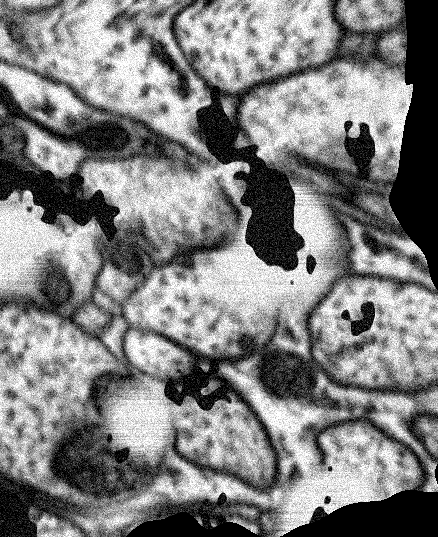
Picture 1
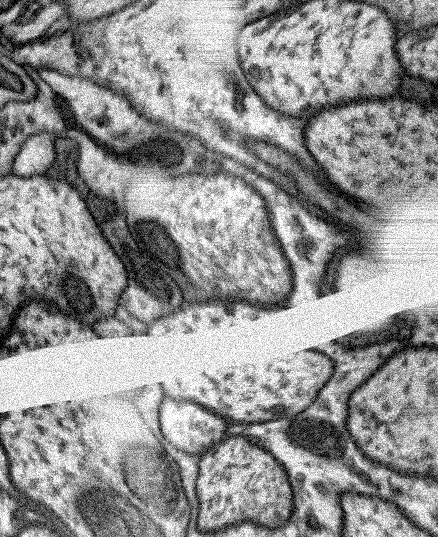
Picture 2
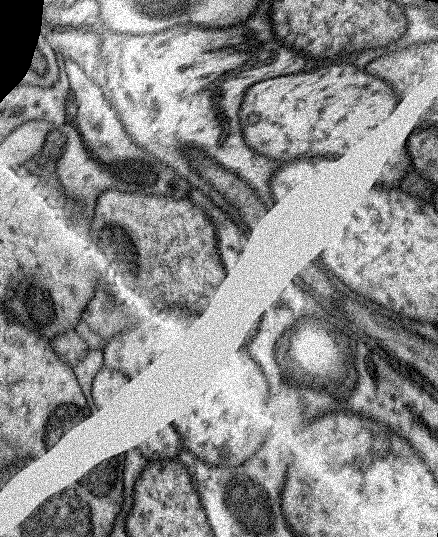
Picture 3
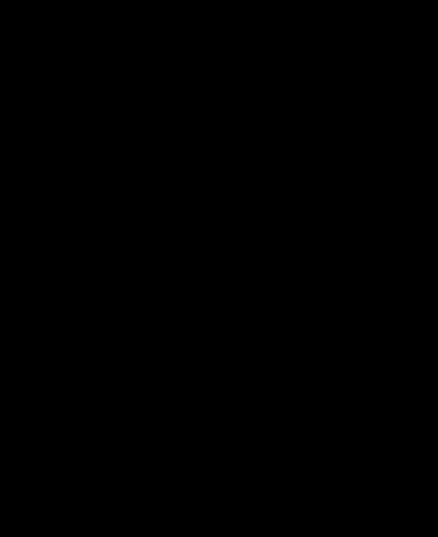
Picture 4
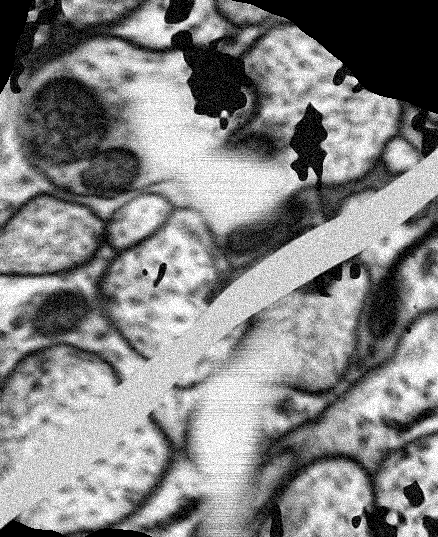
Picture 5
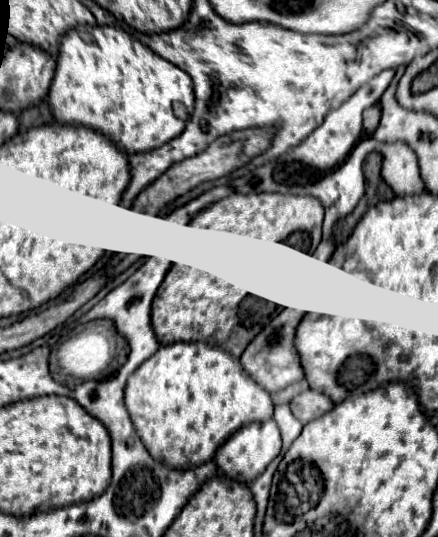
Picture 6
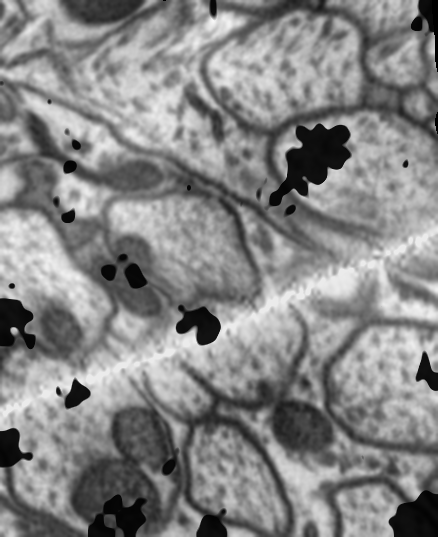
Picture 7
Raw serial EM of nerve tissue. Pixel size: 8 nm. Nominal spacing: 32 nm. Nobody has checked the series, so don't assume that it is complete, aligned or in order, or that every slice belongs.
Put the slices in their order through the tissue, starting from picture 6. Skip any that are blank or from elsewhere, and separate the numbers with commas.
6, 3, 2, 1, 7, 5

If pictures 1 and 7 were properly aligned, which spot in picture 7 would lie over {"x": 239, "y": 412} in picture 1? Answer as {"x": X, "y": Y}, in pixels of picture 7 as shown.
{"x": 254, "y": 462}

